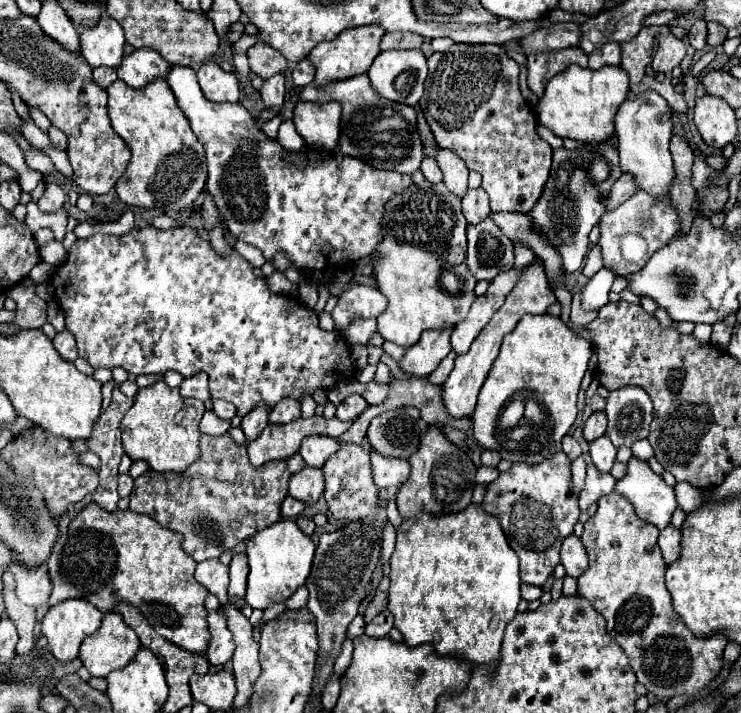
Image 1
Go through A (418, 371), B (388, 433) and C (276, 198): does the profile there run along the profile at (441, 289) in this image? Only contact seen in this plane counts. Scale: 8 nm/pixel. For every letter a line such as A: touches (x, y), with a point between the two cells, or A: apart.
A: touches (426, 330)
B: apart
C: touches (384, 214)

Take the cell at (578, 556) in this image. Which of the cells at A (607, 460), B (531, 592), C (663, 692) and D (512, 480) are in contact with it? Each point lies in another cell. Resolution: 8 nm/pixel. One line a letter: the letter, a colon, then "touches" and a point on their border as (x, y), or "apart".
A: apart
B: apart
C: touches (587, 558)
D: touches (560, 547)

